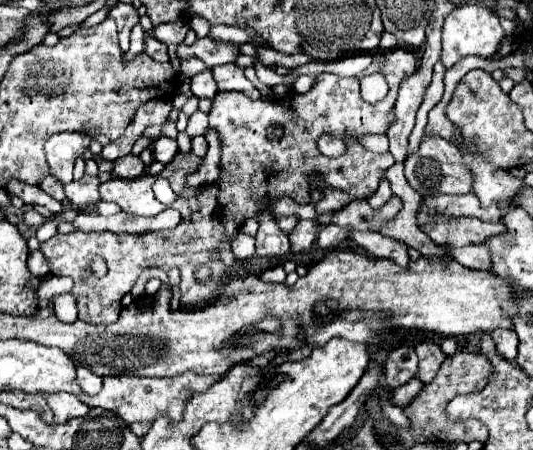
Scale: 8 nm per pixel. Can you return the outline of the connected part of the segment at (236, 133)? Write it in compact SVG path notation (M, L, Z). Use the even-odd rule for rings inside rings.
M393 48L393 50L387 50L383 56L385 64L381 66L379 60L375 60L364 73L360 76L353 76L345 78L341 76L335 76L335 74L321 74L321 78L311 86L309 92L305 94L297 94L295 90L291 90L285 98L281 100L251 100L247 98L243 92L217 92L217 96L213 98L213 106L211 106L211 112L209 112L209 126L215 128L221 136L223 136L223 144L221 144L221 170L223 166L227 166L227 160L231 160L231 164L237 168L235 176L233 176L233 182L225 182L225 170L221 174L221 178L213 184L201 184L201 186L195 186L195 194L197 194L197 200L199 200L199 210L191 210L187 200L181 196L181 192L185 188L189 188L187 184L187 168L191 168L191 172L195 172L199 166L195 166L195 154L189 152L189 154L183 154L183 152L177 152L173 156L173 160L167 164L167 168L159 174L161 178L167 178L171 182L171 188L173 192L177 194L177 200L173 202L173 208L181 212L183 216L183 222L173 228L173 230L159 230L159 232L147 232L147 234L139 234L139 236L129 236L129 234L123 234L123 236L117 236L117 234L111 234L111 232L71 232L71 234L55 234L53 238L49 238L47 242L41 244L41 252L43 256L49 260L49 266L51 266L51 274L55 276L71 276L75 286L71 290L71 294L75 296L77 300L77 308L79 308L79 318L85 320L85 322L91 322L91 324L111 324L115 322L122 309L121 298L125 294L131 292L133 284L137 282L137 278L141 276L143 270L147 268L159 268L163 272L169 272L171 268L177 268L181 272L181 284L179 284L179 292L181 292L181 308L187 308L187 310L199 310L207 304L211 304L213 300L217 300L221 294L219 290L225 286L227 278L223 274L223 262L219 258L219 246L225 244L225 242L235 242L237 234L239 234L239 228L245 220L249 218L255 218L259 222L259 218L263 218L263 210L267 210L269 214L273 214L271 210L271 204L281 198L281 196L289 196L293 202L299 202L299 204L311 204L311 194L309 194L309 174L311 172L321 172L325 170L323 178L325 178L325 190L323 190L323 198L319 202L315 202L315 212L317 214L325 214L325 212L333 212L333 210L339 210L343 208L347 202L351 200L357 200L357 198L367 198L369 194L373 194L379 186L379 178L383 178L385 170L389 166L393 166L393 158L391 154L375 154L371 150L367 150L359 140L367 134L375 134L375 132L383 132L387 130L389 122L393 120L393 106L395 106L395 100L397 100L397 92L399 92L399 84L403 78L411 76L415 72L415 56L403 48ZM374 73L381 73L386 80L389 91L387 96L383 99L369 99L369 101L361 98L360 81L362 78ZM271 124L281 124L285 126L285 134L283 138L279 138L277 142L269 142L267 140L267 126ZM321 132L331 132L331 134L341 134L341 136L347 136L347 152L337 158L337 160L331 160L327 156L321 156L319 150L317 150L317 136ZM95 256L101 256L107 266L109 266L109 272L105 278L97 278L95 272L91 270L91 262ZM197 264L209 264L213 268L213 280L209 284L197 284L195 282L195 276L193 276L193 270Z

